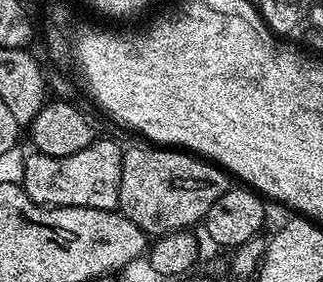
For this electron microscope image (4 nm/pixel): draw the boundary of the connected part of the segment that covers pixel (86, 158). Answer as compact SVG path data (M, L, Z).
M96 139L85 150L68 156L28 155L25 162L23 189L33 202L49 208L92 208L115 210L121 194L121 166L124 149L115 140Z

